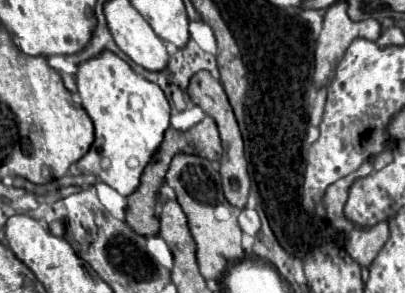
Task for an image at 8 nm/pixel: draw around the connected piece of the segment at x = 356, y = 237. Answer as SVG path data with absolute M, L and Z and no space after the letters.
M382 221L382 223L374 225L374 227L352 229L348 235L346 235L346 251L348 251L348 255L358 265L368 267L374 261L374 257L378 255L378 251L382 249L382 245L386 243L386 239L388 239L388 223Z

